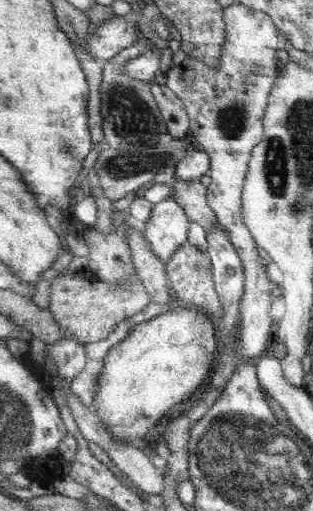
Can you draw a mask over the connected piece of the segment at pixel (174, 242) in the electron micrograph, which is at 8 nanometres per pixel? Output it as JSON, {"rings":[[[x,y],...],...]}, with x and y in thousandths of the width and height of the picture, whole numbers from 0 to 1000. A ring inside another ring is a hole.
{"rings":[[[553,387],[524,391],[524,395],[505,395],[505,399],[492,401],[489,423],[463,432],[463,446],[457,448],[460,466],[479,474],[479,485],[492,489],[492,497],[534,513],[601,470],[607,432],[588,405]]]}

